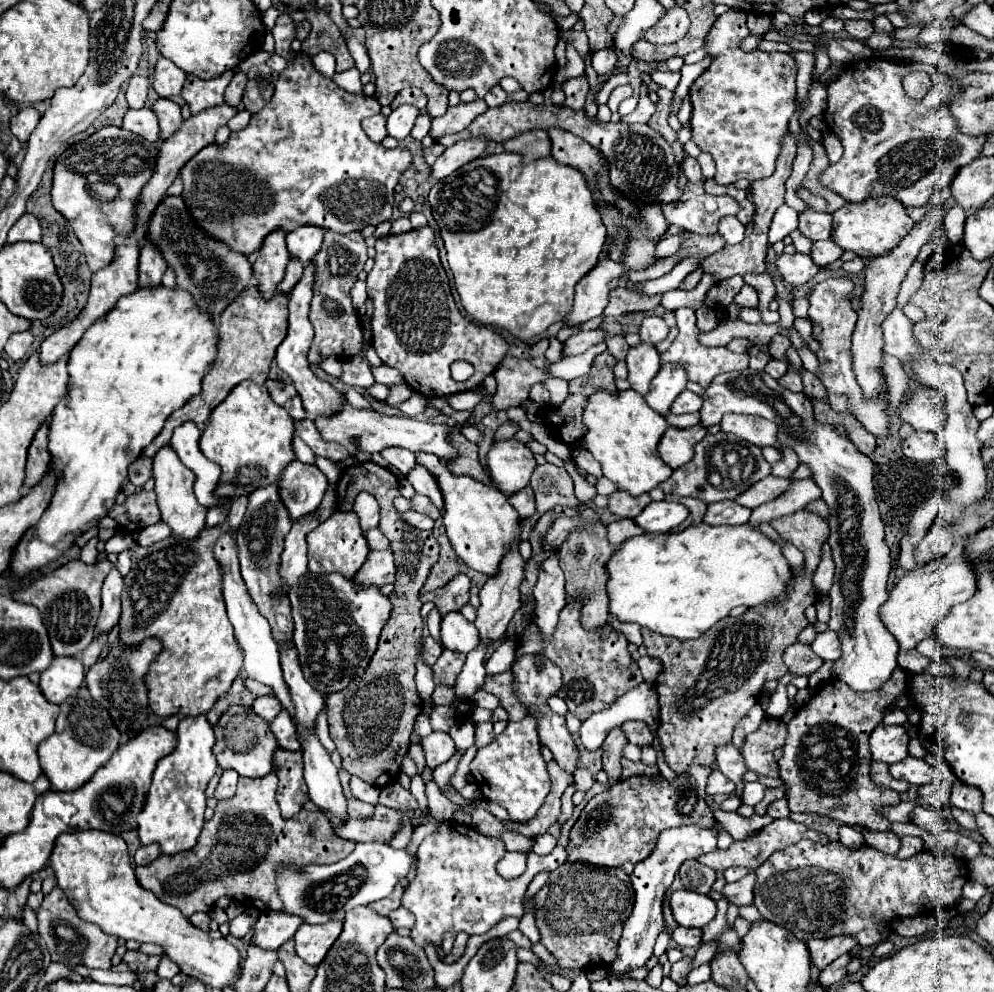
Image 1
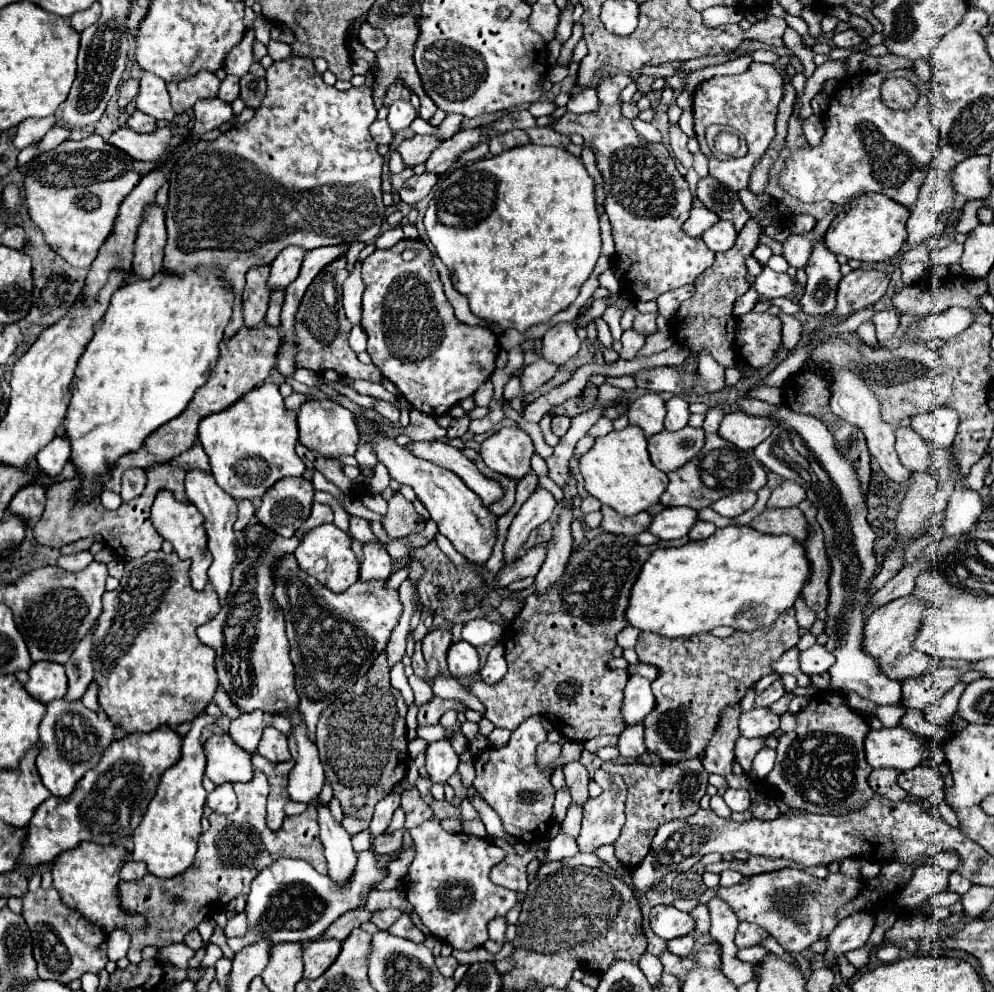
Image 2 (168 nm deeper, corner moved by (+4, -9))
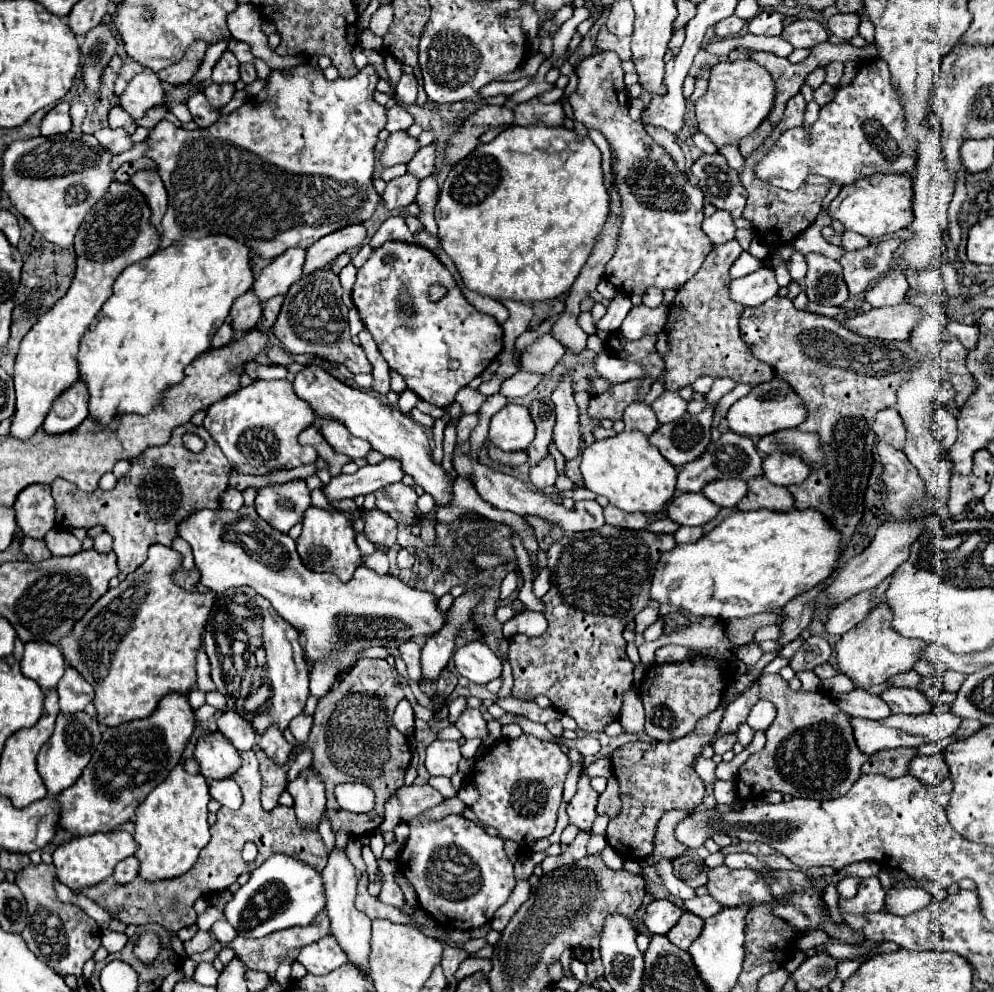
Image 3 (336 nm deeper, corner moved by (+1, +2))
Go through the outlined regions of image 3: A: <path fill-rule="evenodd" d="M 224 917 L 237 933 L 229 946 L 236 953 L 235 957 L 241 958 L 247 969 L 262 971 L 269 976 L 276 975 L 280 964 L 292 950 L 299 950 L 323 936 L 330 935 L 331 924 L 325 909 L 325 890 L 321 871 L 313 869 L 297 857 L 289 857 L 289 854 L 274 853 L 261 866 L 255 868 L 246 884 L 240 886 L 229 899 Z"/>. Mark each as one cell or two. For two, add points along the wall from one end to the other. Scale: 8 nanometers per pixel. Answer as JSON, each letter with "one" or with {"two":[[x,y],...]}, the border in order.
{"A":{"two":[[325,909],[308,925],[279,929],[258,938],[237,936]]}}

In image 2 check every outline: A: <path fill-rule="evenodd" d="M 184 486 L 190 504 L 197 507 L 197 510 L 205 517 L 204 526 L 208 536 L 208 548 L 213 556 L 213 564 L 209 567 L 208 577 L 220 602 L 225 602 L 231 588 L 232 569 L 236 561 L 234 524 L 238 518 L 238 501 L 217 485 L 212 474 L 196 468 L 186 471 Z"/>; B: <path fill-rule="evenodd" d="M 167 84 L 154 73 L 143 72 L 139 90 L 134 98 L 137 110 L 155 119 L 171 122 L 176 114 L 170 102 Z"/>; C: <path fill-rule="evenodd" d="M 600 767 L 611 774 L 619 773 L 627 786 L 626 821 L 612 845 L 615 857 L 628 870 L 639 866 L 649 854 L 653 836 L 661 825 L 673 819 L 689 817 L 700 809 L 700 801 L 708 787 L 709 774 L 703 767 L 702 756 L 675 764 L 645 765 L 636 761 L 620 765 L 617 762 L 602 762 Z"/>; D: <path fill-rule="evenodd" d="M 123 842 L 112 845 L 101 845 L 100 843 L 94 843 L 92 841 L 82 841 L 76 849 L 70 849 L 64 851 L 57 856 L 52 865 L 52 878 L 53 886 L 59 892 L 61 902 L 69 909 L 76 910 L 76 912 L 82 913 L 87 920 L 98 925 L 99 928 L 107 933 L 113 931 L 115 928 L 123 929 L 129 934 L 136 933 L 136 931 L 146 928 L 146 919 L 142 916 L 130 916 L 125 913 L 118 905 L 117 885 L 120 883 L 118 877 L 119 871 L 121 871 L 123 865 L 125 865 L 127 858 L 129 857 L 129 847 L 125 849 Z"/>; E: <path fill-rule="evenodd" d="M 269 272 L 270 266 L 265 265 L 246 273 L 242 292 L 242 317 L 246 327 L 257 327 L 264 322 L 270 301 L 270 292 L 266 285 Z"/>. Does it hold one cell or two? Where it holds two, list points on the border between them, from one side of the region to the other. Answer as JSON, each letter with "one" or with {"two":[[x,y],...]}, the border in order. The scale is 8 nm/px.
{"A":"one","B":"one","C":"one","D":"one","E":"one"}

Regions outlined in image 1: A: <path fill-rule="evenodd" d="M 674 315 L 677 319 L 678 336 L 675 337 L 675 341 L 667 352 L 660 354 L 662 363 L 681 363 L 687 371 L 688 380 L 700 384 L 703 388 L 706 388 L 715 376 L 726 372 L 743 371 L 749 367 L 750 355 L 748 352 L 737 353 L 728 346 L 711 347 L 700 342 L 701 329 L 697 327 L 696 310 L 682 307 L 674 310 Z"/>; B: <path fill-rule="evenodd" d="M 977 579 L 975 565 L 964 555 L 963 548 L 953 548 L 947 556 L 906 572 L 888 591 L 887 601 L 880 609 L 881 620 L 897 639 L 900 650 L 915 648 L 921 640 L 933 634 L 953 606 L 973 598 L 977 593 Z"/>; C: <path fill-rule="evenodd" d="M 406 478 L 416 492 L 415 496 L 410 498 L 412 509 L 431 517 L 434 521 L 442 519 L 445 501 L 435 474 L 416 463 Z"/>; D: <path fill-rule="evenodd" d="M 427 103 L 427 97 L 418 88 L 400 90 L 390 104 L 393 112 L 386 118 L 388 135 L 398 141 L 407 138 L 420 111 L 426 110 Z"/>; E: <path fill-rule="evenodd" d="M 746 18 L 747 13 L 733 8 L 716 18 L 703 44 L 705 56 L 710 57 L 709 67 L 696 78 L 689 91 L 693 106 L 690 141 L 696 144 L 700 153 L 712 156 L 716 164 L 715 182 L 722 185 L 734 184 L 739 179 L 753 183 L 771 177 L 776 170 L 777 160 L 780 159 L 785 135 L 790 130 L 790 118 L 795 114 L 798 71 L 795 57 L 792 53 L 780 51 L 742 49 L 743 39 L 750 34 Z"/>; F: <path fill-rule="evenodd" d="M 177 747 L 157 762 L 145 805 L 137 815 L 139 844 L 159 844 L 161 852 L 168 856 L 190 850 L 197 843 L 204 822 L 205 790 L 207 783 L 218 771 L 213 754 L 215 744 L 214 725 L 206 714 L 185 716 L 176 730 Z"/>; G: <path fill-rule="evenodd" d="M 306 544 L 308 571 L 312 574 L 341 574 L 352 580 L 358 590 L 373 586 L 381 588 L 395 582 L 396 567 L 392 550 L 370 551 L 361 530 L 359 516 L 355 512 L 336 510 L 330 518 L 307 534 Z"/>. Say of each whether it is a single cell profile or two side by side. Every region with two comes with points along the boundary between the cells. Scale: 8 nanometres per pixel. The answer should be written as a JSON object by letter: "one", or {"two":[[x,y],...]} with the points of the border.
{"A":"one","B":"one","C":{"two":[[416,494],[421,493],[425,495],[442,511]]},"D":{"two":[[393,109],[398,105],[408,103],[415,105],[420,110]]},"E":"one","F":"one","G":{"two":[[370,551],[361,565],[352,579]]}}

